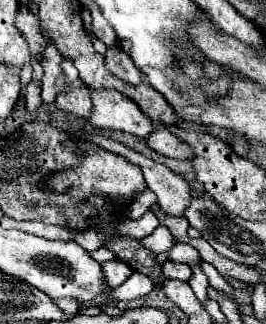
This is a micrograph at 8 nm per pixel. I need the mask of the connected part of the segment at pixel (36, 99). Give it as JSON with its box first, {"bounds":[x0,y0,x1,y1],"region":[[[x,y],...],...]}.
{"bounds":[26,83,42,113],"region":[[[36,83],[28,85],[28,93],[26,93],[26,109],[28,113],[34,113],[40,107],[42,99],[40,99],[40,87]]]}

